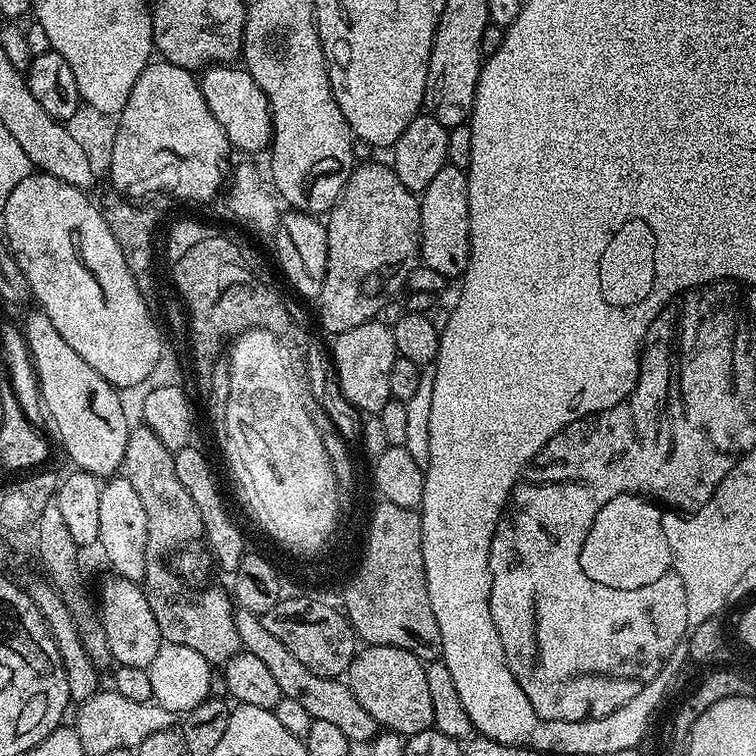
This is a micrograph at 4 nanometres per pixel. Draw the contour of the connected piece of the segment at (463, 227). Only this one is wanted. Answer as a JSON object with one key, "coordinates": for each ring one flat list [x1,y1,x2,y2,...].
{"coordinates":[[447,163,424,192,419,193,420,201,420,260,423,267,438,270,445,278,463,277,470,258,470,206,468,205,468,174,463,168]]}

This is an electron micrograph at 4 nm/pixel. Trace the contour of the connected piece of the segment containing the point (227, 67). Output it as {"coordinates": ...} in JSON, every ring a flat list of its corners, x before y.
{"coordinates":[[231,63,214,64,203,69,199,77,202,98,206,98,206,106,210,106,210,114,218,118,218,126,226,130,226,138,233,149,238,148,242,152,260,152,269,147,272,142,272,111,268,105,266,94,262,94,262,86,254,82,254,78,248,72,247,68,237,66]]}

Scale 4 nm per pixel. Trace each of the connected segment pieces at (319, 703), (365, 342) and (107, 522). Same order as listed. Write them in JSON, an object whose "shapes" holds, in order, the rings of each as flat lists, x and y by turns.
{"shapes":[[[237,611,236,625,243,651,254,654,254,658,260,659,268,667,274,682,278,682,281,696,294,698,294,702,299,702,311,714,313,720,331,722,338,726,338,730,342,730,342,734,346,734,346,738,352,741,353,745,367,745,376,737,376,720,370,718,366,710,362,710,358,698,354,698,343,679,319,676,302,666,302,662,298,662,298,658,294,658,294,654,290,654,290,650,286,650,286,646,282,646,282,642,278,642,278,638,274,638,270,630,266,630,263,619,257,613]],[[379,319,367,320,354,330,335,333,336,341,330,344,341,394,364,414,378,414,390,398,390,369,396,361,396,347,391,327,380,323]],[[117,474,103,485,99,512,102,523,98,526,98,548,104,551,111,571,127,580,143,581,148,549,146,510,124,475]]]}

